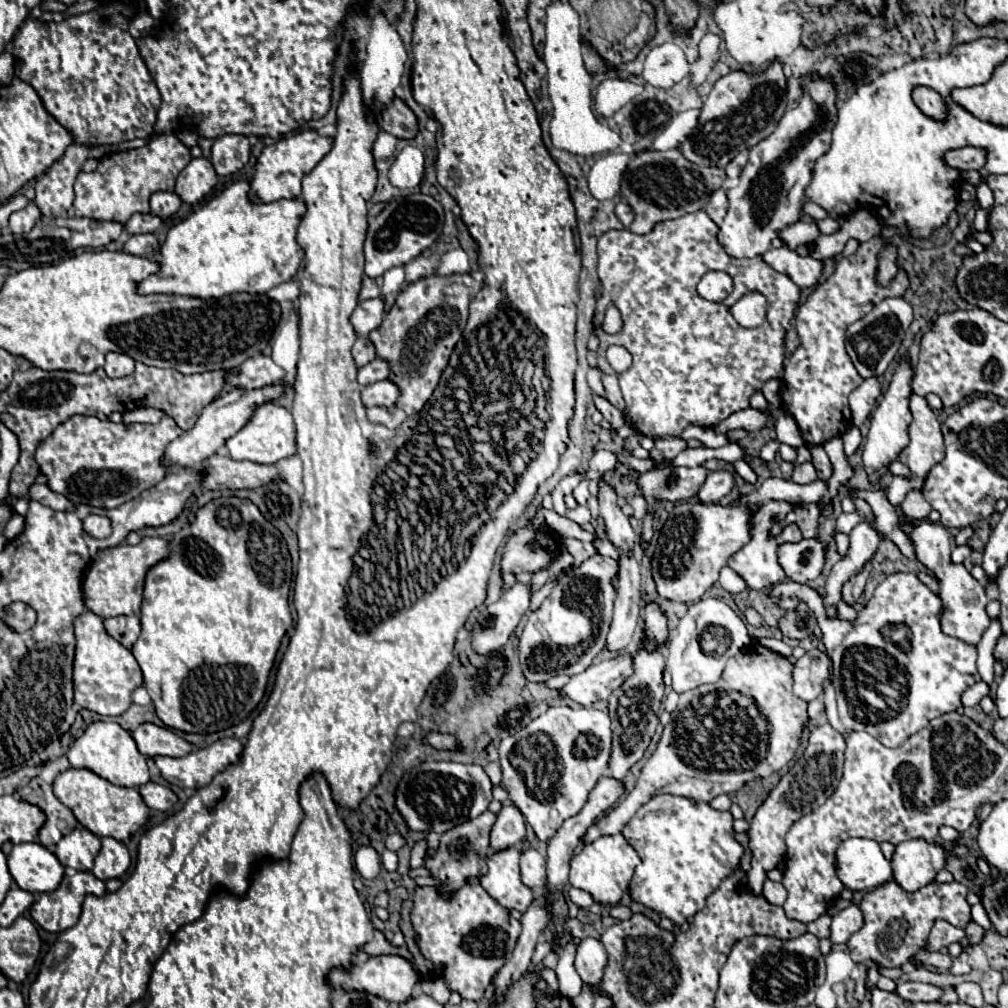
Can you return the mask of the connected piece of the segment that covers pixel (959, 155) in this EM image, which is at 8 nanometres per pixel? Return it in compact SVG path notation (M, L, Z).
M960 147L960 149L952 149L944 155L944 161L948 161L950 167L956 167L960 171L970 171L976 169L980 171L986 165L986 149L980 147Z

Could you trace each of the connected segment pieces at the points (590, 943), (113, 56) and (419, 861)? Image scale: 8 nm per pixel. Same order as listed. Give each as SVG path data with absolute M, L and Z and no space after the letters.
M584 939L576 949L574 967L584 983L598 985L602 977L602 969L606 965L606 949L598 939Z
M106 1L88 13L66 17L60 23L28 17L12 41L10 53L16 63L16 75L36 89L44 109L74 135L76 145L118 145L122 141L148 137L154 131L160 93L144 65L136 39L128 31L134 15L136 11L130 3Z
M418 839L412 847L410 854L410 866L422 867L424 865L424 857L426 857L426 839Z

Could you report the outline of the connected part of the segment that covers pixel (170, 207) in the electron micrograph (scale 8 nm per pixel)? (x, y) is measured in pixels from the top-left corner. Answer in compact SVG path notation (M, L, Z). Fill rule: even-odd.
M156 191L150 197L152 213L156 213L160 217L168 217L168 215L176 213L180 205L182 205L182 199L176 193L170 193L170 191Z

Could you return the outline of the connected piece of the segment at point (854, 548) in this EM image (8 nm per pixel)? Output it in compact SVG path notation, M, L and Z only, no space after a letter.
M862 521L858 523L852 533L850 533L850 549L848 555L844 559L840 559L840 563L834 565L832 573L828 575L826 581L826 595L824 595L824 603L828 607L828 615L836 615L836 603L842 597L842 585L854 575L858 573L866 561L872 559L872 555L876 553L878 547L878 533L872 525L872 521Z

